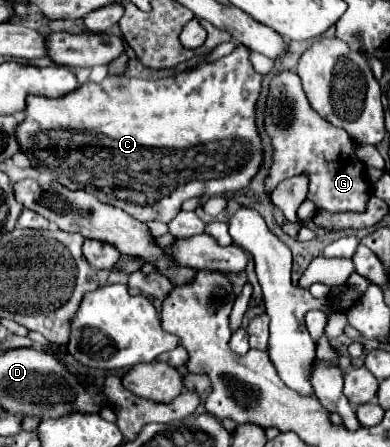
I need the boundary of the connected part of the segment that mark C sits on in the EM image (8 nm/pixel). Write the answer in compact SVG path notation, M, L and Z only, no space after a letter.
M238 46L230 56L224 56L216 62L210 64L200 64L198 68L190 72L180 72L176 76L160 78L160 80L142 80L142 78L126 78L126 80L112 80L112 76L106 76L100 84L86 82L78 86L74 92L68 92L60 98L46 98L46 96L26 96L26 108L24 108L24 120L16 126L16 142L20 150L30 158L32 168L38 172L46 172L52 180L58 184L70 188L70 190L84 190L92 196L96 196L100 202L122 208L128 212L132 218L140 222L150 222L150 220L160 220L160 222L170 222L176 218L180 212L180 206L184 200L194 198L194 196L216 196L220 192L236 192L242 190L252 176L258 172L262 164L262 152L260 152L260 136L258 128L254 124L254 106L260 94L260 84L262 84L262 74L258 74L248 58L248 48Z

